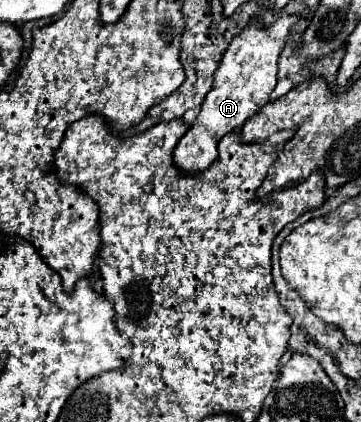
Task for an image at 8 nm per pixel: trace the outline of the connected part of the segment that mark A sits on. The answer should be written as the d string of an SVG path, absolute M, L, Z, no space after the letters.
M281 16L273 26L263 26L259 20L253 20L241 34L231 40L215 72L213 88L203 100L195 124L185 132L173 152L175 166L181 172L197 174L205 170L217 158L217 142L225 134L241 130L251 116L269 104L269 94L277 84L277 58L285 46L289 28L295 22L297 16Z

